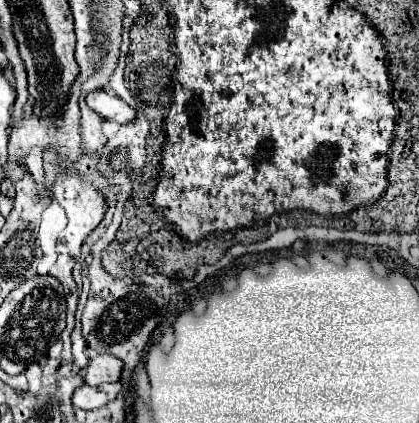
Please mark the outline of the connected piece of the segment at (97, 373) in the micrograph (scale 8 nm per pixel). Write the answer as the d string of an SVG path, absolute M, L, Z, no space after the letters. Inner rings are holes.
M98 355L96 359L92 359L86 367L84 373L84 381L92 387L98 387L102 383L116 383L120 381L124 363L114 357L114 355Z

